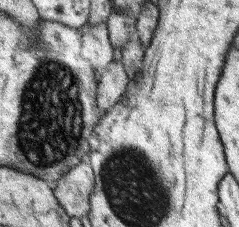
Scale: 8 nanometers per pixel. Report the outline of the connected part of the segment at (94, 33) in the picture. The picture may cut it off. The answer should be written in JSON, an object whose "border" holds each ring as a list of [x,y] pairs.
{"border":[[[90,20],[79,29],[81,33],[80,51],[82,57],[88,59],[96,71],[106,69],[106,66],[113,61],[114,53],[109,42],[107,27],[105,24],[90,24]]]}

